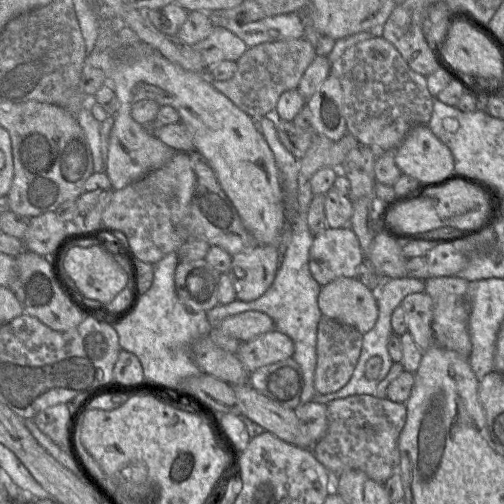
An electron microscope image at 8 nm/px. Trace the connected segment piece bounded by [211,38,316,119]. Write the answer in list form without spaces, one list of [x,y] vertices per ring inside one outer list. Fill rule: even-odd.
[[[306,38],[261,43],[247,48],[236,62],[237,70],[229,80],[211,80],[211,84],[240,110],[253,119],[259,119],[273,114],[283,92],[298,87],[303,73],[315,57],[316,52]]]

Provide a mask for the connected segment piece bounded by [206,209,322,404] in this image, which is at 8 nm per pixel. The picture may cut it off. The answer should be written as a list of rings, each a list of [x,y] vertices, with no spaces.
[[[298,209],[298,213],[294,216],[294,222],[289,228],[285,228],[285,235],[276,244],[279,250],[279,268],[268,290],[256,300],[243,302],[236,299],[229,304],[218,304],[206,312],[212,328],[226,318],[242,312],[259,311],[267,314],[274,322],[274,329],[286,334],[294,343],[292,358],[300,365],[304,378],[300,404],[312,402],[315,396],[319,395],[314,385],[314,373],[317,326],[322,317],[317,302],[321,286],[312,277],[308,266],[309,251],[313,239],[314,236],[307,223],[307,213]]]

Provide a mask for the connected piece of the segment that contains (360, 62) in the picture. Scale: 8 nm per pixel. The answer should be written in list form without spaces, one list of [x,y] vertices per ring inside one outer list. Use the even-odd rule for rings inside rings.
[[[382,36],[373,37],[350,46],[334,63],[331,75],[341,83],[343,91],[343,113],[348,133],[359,143],[379,152],[394,151],[405,140],[409,132],[418,125],[428,125],[434,97],[427,87],[425,76],[413,71],[398,50]]]

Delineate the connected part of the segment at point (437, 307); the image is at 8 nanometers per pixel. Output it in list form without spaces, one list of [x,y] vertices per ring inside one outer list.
[[[451,276],[430,277],[424,282],[424,292],[433,301],[432,329],[435,335],[435,343],[442,348],[453,350],[469,359],[471,353],[469,319],[472,310],[469,281],[457,276]]]

